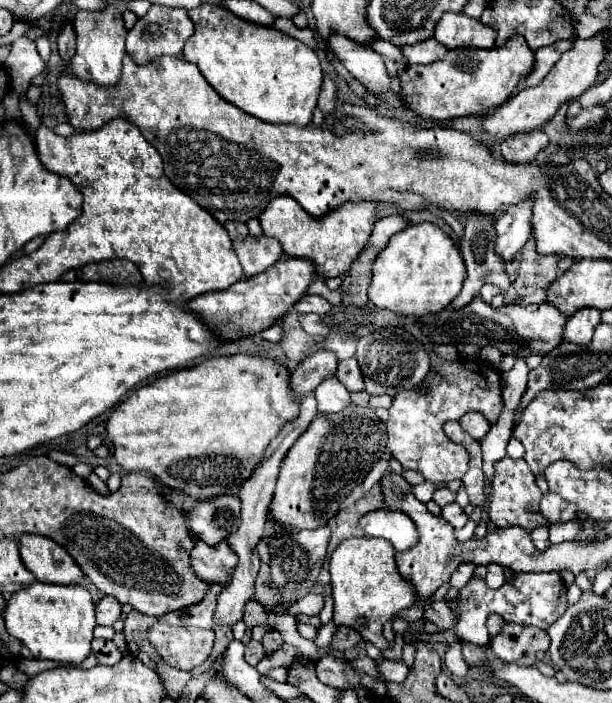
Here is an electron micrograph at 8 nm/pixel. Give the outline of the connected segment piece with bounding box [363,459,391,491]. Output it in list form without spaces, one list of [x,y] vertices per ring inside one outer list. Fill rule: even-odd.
[[[388,459],[377,461],[369,474],[367,474],[367,478],[363,482],[363,489],[369,491],[389,470],[391,471]]]

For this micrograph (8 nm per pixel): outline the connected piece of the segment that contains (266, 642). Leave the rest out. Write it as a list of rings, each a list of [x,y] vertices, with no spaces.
[[[271,628],[269,634],[265,634],[265,638],[263,638],[263,648],[267,654],[273,654],[277,648],[281,648],[281,644],[283,644],[283,638],[275,628]]]

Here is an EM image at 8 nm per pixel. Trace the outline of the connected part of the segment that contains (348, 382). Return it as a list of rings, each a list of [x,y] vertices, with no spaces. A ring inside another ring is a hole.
[[[349,358],[349,360],[343,360],[337,368],[337,374],[339,382],[349,390],[349,392],[361,392],[363,390],[363,376],[361,376],[361,370],[359,370],[359,364],[355,358]]]

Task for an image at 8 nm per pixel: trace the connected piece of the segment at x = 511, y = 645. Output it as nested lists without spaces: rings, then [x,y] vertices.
[[[505,622],[501,632],[489,640],[493,654],[505,662],[519,662],[523,666],[535,664],[549,648],[549,636],[545,630],[515,626]]]

